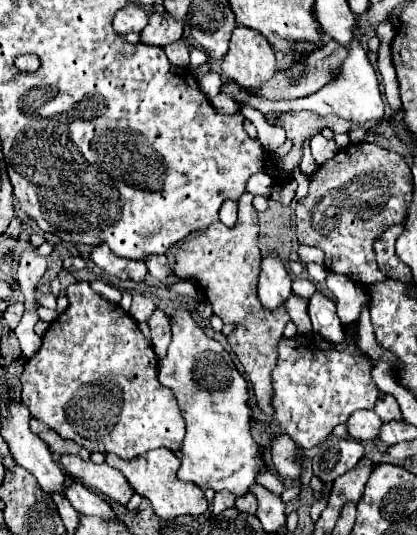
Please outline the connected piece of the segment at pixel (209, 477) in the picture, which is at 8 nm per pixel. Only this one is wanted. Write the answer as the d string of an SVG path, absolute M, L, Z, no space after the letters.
M186 310L172 316L172 326L172 342L166 358L158 366L158 380L174 392L182 418L186 420L178 478L204 490L228 490L234 496L244 496L256 484L256 476L266 468L262 448L250 434L248 382L236 370L230 352L214 338L208 338Z

